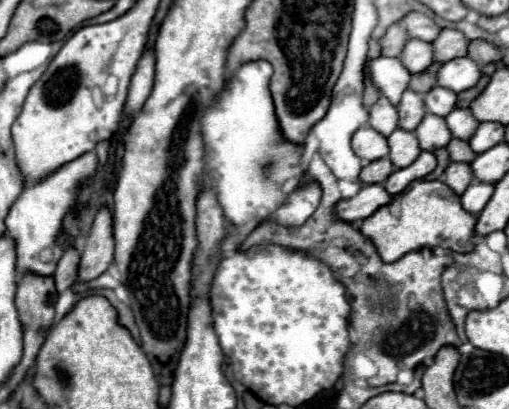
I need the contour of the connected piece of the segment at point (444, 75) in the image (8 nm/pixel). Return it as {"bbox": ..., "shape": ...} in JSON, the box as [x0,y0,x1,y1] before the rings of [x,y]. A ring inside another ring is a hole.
{"bbox":[438,56,482,94],"shape":[[[468,56],[454,58],[446,64],[442,64],[442,68],[438,72],[438,86],[450,88],[458,94],[458,92],[464,92],[464,90],[476,86],[480,76],[482,76],[482,70],[474,60],[470,60]]]}

